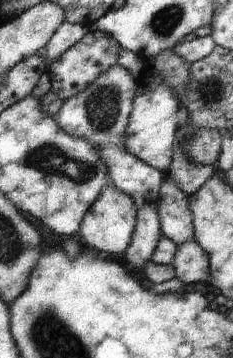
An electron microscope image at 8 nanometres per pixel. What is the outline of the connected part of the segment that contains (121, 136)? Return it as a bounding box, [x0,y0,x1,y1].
[55,63,165,203]

